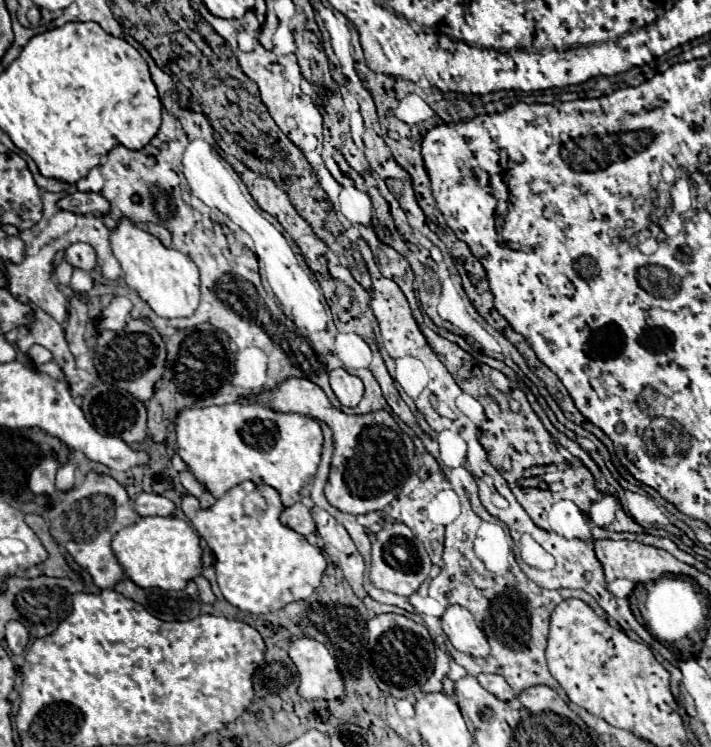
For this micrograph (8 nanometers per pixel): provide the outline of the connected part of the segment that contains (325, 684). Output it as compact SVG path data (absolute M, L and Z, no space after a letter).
M304 636L290 644L288 654L298 668L298 694L304 700L312 702L344 698L344 682L340 680L336 660L324 644Z

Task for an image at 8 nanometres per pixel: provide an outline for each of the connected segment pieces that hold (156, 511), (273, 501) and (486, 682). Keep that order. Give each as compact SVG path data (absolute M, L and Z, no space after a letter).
M142 492L142 494L134 500L134 510L136 510L140 516L170 516L170 514L174 512L174 508L176 508L176 506L174 506L168 498L160 496L160 494L156 494L156 492L152 492L152 494Z
M242 482L218 498L208 510L202 510L194 496L184 494L182 508L214 552L216 580L222 596L232 606L252 614L268 614L294 600L308 598L320 584L326 570L322 550L308 544L302 534L280 524L278 518L284 506L274 488Z
M478 674L476 680L480 682L482 688L486 688L490 694L494 694L494 696L500 698L500 700L512 700L512 698L514 698L512 688L510 688L508 682L506 682L502 676L498 676L498 674Z

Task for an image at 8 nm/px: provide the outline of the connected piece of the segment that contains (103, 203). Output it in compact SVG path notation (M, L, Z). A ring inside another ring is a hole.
M74 192L64 196L58 202L58 208L70 210L74 214L94 214L94 216L106 216L110 212L110 202L102 194L94 192Z

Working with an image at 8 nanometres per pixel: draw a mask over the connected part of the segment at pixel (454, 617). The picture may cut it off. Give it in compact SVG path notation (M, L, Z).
M448 606L444 612L442 630L458 652L470 654L472 658L486 658L490 654L490 646L486 634L476 626L472 614L462 606Z

